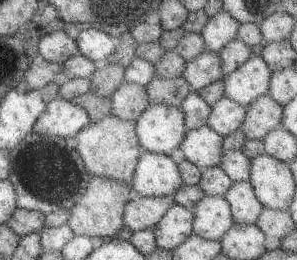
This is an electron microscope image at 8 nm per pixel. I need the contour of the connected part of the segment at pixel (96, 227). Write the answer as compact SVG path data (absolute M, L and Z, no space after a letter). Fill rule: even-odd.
M91 176L81 198L69 209L65 224L73 235L98 236L100 239L111 239L123 225L123 209L129 200L130 185L110 180L102 176Z

